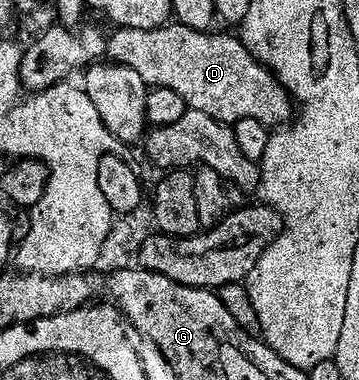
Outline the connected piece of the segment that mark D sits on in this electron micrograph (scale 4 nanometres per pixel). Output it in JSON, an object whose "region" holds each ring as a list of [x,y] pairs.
{"region":[[[178,22],[168,23],[153,30],[133,30],[119,28],[110,33],[107,41],[106,59],[112,64],[129,66],[129,70],[137,70],[141,78],[151,88],[168,88],[177,90],[185,98],[190,111],[209,114],[218,124],[234,126],[245,118],[256,119],[268,130],[287,126],[293,120],[293,97],[280,80],[275,79],[260,60],[255,60],[250,50],[244,46],[242,39],[235,36],[215,36],[214,31],[198,32]]]}

